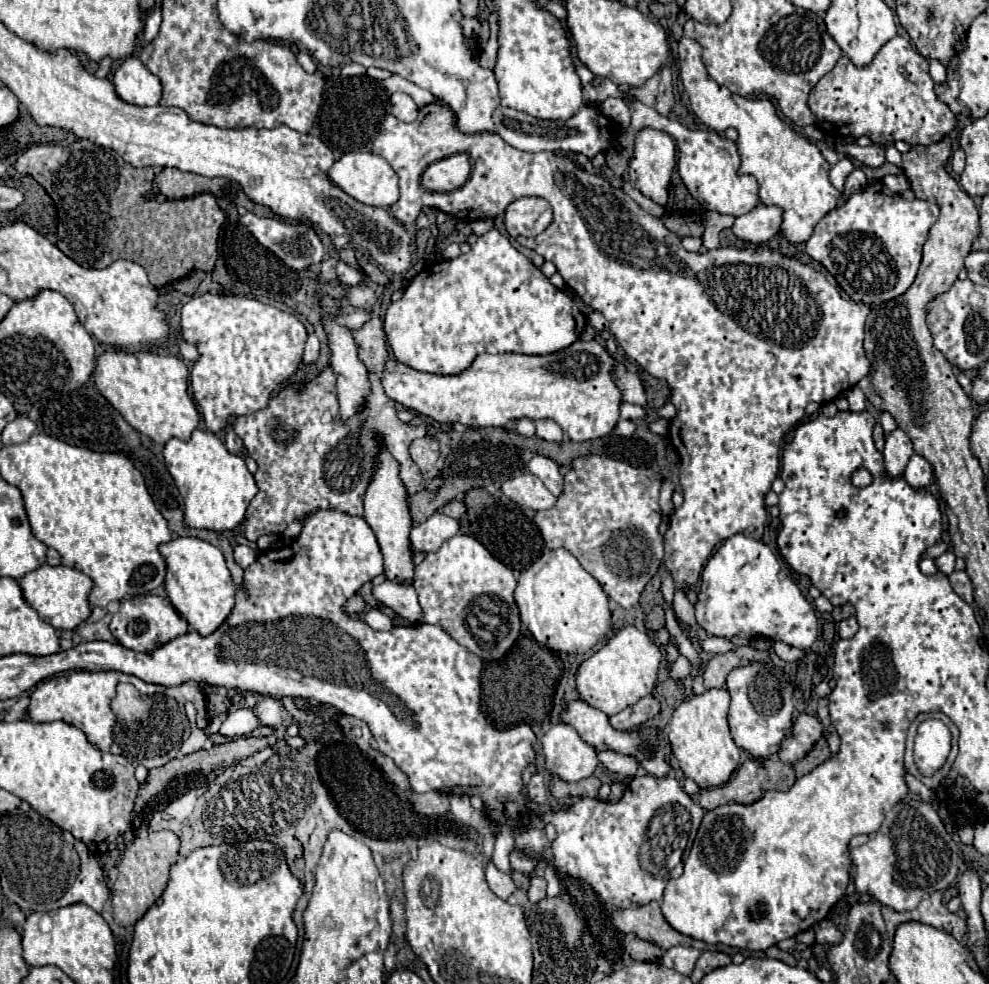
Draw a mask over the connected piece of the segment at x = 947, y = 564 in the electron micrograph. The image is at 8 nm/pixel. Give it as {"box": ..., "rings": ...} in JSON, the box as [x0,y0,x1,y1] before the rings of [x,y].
{"box":[935,550,955,576],"rings":[[[947,550],[945,554],[941,554],[937,560],[935,560],[935,564],[937,564],[937,568],[941,570],[941,572],[945,572],[947,576],[955,570],[955,554],[951,552],[951,550]]]}

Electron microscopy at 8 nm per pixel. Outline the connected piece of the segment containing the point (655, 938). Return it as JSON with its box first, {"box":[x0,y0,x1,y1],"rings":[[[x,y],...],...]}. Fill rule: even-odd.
{"box":[611,902,715,950],"rings":[[[649,902],[645,906],[637,908],[625,908],[625,910],[613,910],[611,912],[611,924],[617,932],[629,934],[633,932],[641,940],[649,940],[657,944],[661,950],[669,950],[673,946],[693,946],[697,950],[715,950],[713,946],[699,942],[695,938],[689,938],[665,920],[659,902]]]}

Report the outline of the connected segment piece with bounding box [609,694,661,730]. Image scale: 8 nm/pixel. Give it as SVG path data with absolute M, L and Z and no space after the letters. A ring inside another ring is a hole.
M651 694L651 696L645 696L643 700L639 700L637 704L625 708L623 712L611 716L609 722L611 722L617 730L631 730L631 728L637 728L637 726L641 726L643 722L651 720L651 718L657 716L659 712L661 712L661 702Z

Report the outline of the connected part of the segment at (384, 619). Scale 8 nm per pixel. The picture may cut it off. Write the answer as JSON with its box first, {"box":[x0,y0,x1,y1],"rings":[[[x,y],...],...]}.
{"box":[365,608,393,630],"rings":[[[371,608],[367,614],[365,614],[365,622],[373,628],[373,630],[389,630],[393,624],[391,624],[391,618],[381,612],[379,608]]]}

